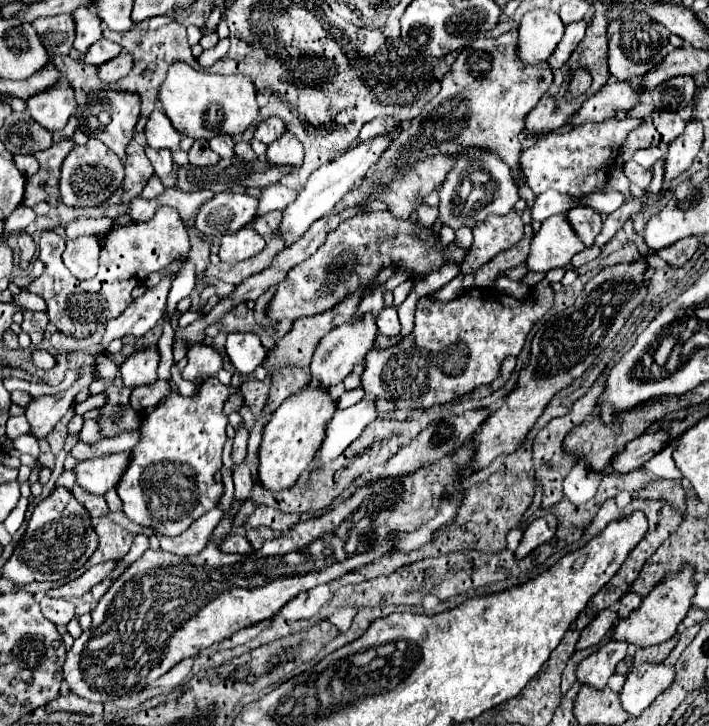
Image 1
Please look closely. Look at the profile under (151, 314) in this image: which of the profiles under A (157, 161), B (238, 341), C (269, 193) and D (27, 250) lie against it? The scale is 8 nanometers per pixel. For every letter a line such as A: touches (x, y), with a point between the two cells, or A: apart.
A: apart
B: apart
C: apart
D: apart

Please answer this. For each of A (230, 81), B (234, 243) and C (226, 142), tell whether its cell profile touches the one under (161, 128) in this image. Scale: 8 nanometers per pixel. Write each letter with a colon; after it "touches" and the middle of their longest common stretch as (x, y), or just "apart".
A: touches (169, 119)
B: apart
C: apart

